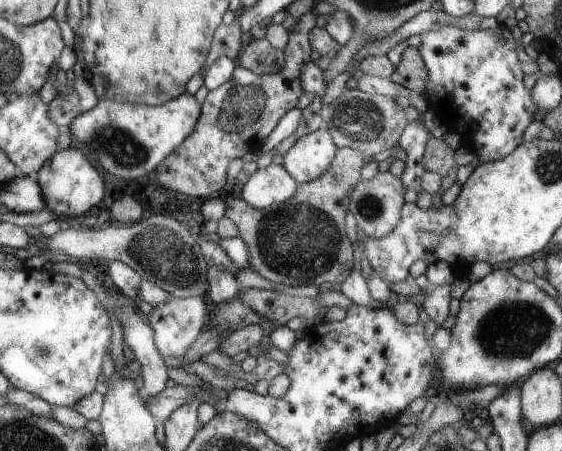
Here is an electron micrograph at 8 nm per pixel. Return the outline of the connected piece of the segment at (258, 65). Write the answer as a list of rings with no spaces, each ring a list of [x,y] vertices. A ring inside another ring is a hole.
[[[248,37],[243,46],[245,51],[239,55],[237,65],[261,75],[273,75],[284,67],[284,50],[272,46],[267,38]]]

